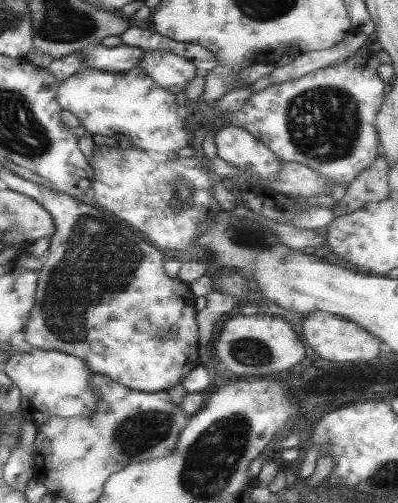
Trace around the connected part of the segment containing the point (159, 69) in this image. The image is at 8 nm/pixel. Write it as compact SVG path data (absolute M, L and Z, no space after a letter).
M145 51L138 67L153 80L156 87L173 96L181 92L197 72L187 59L169 51Z

